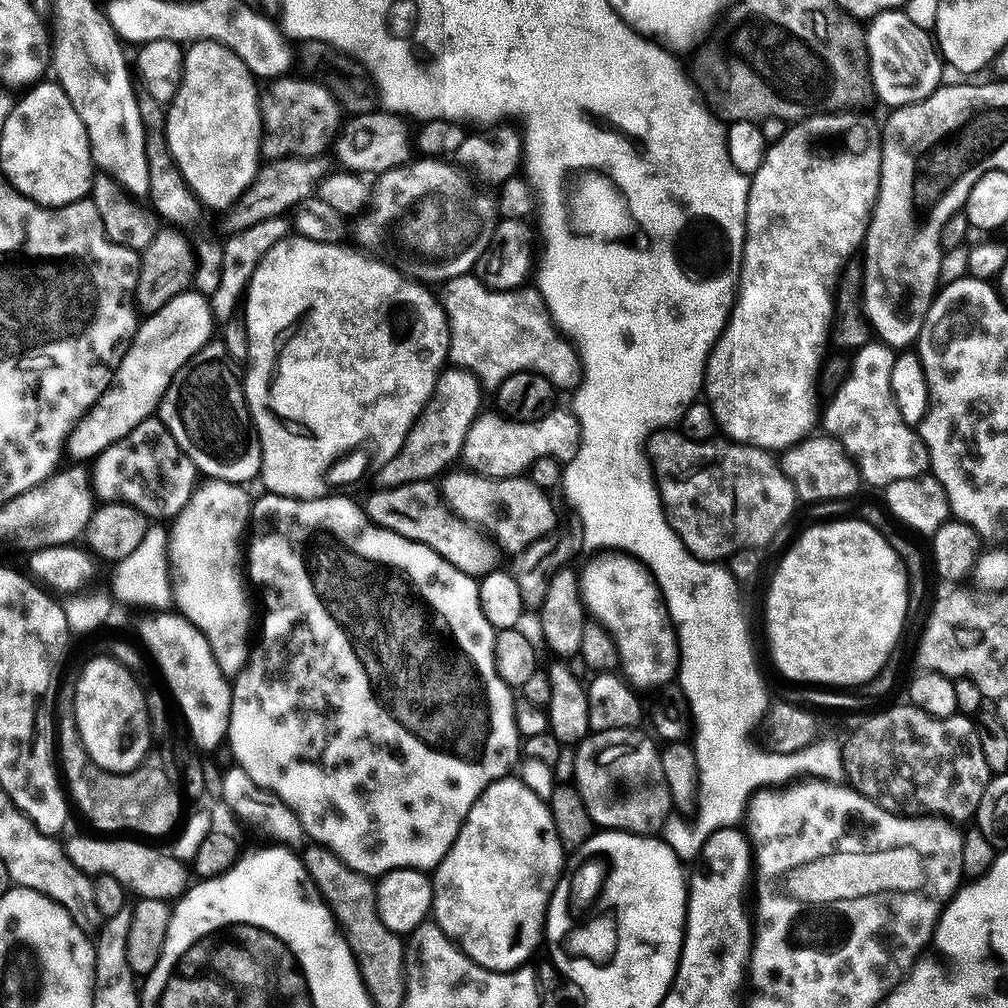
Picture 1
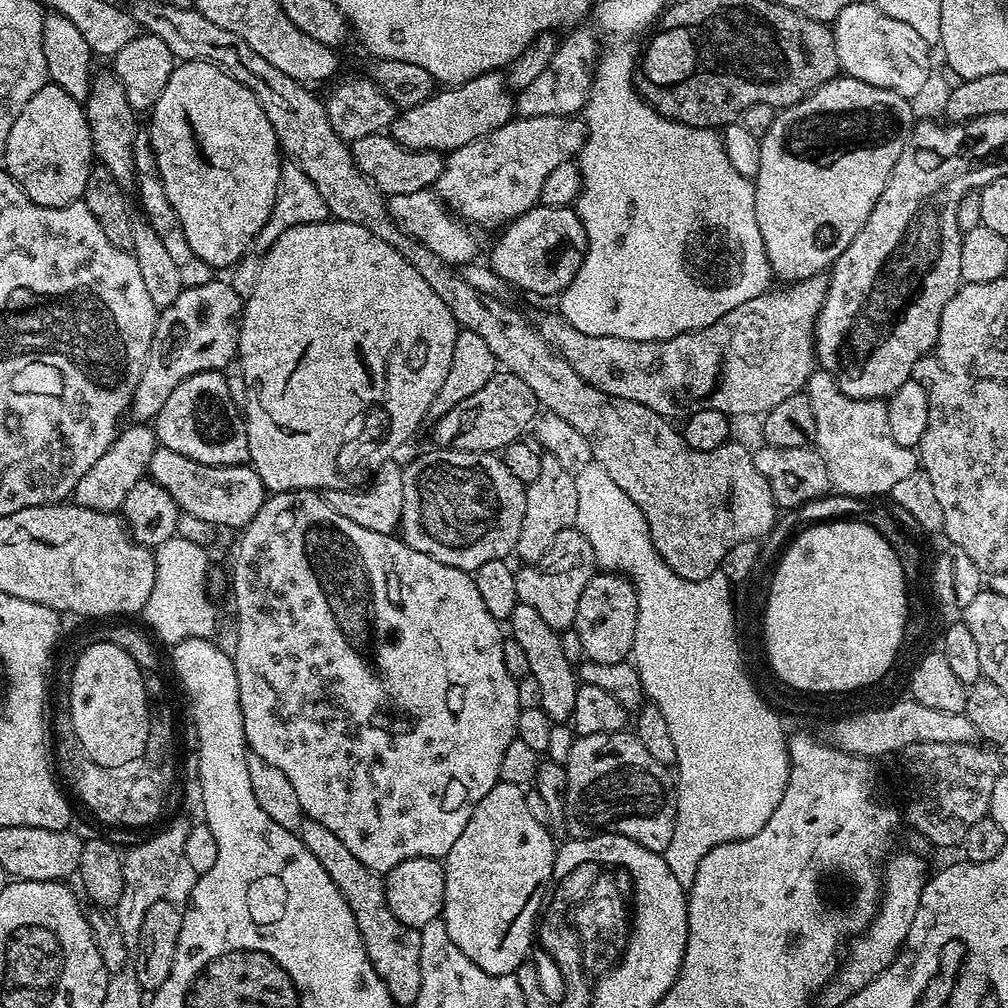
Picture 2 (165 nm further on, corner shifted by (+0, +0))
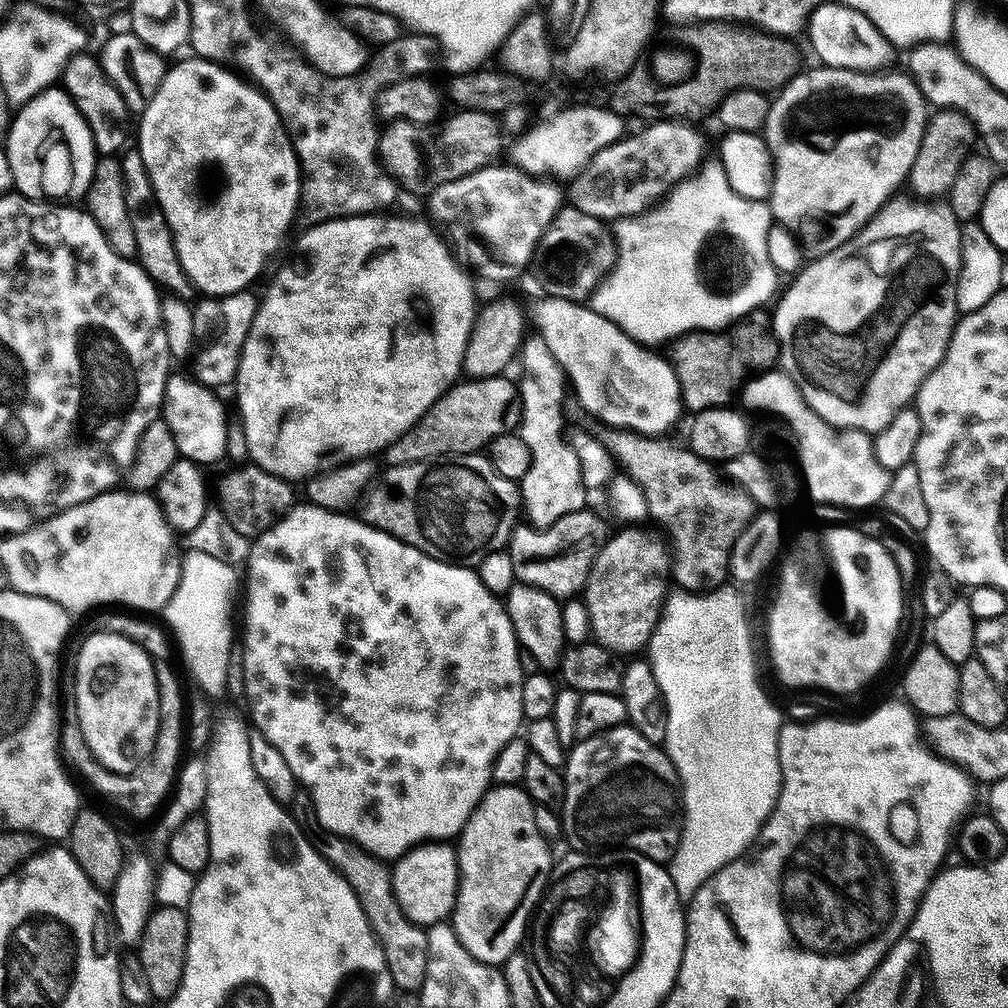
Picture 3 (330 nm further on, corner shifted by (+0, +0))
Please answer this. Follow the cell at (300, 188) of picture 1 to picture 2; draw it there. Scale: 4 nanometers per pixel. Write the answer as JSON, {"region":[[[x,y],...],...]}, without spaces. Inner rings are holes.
{"region":[[[375,132],[366,134],[366,138],[351,141],[352,161],[358,166],[362,175],[372,181],[373,186],[385,197],[398,194],[414,194],[431,189],[442,176],[445,153],[430,150],[410,150],[404,148],[390,134]]]}

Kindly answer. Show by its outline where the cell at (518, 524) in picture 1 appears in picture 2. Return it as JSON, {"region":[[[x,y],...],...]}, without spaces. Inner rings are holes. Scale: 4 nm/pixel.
{"region":[[[433,447],[432,452],[424,452],[421,456],[416,456],[407,465],[403,465],[402,471],[402,514],[400,515],[399,535],[405,544],[409,544],[414,550],[442,562],[446,566],[454,566],[458,570],[475,574],[478,566],[486,566],[486,562],[494,562],[511,557],[516,551],[518,542],[518,530],[522,530],[522,518],[526,514],[526,494],[524,493],[526,485],[518,482],[510,470],[506,470],[503,459],[499,455],[490,452],[463,452],[453,448]]]}

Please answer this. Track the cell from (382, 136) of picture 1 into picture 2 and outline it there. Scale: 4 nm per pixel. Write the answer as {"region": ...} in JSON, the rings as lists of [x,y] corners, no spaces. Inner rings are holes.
{"region":[[[499,71],[487,72],[478,78],[467,80],[464,84],[445,87],[443,90],[437,91],[426,102],[418,102],[418,106],[403,109],[392,121],[390,135],[404,148],[447,154],[466,146],[466,142],[474,142],[502,126],[506,126],[513,116],[514,96],[508,90],[507,79]]]}

